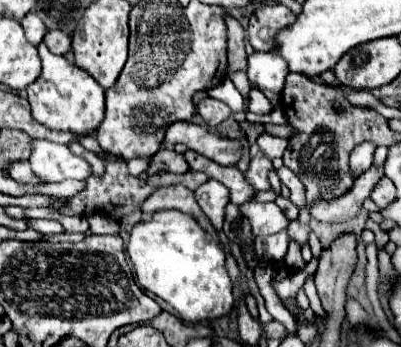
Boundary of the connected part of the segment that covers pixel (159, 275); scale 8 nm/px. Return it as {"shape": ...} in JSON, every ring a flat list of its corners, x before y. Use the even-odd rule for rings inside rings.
{"shape":[[155,211,149,219,141,219,131,229,127,253,139,285,177,309,183,321,197,323,217,319,233,309,235,299,225,265,225,251,193,215,181,211]]}

